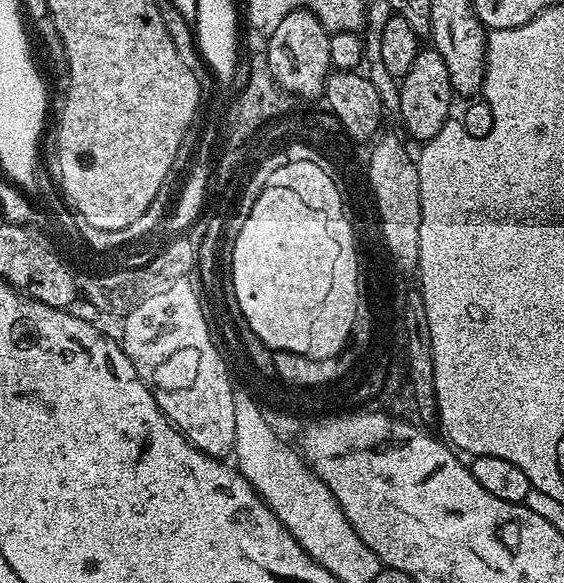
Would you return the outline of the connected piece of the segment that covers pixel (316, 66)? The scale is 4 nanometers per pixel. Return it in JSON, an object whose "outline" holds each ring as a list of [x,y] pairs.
{"outline":[[[296,8],[278,26],[272,31],[272,35],[267,37],[266,55],[268,58],[269,74],[280,83],[285,92],[289,92],[293,98],[300,96],[317,96],[319,97],[324,90],[324,83],[328,81],[332,63],[330,62],[330,42],[328,29],[322,26],[322,22],[306,8]]]}

